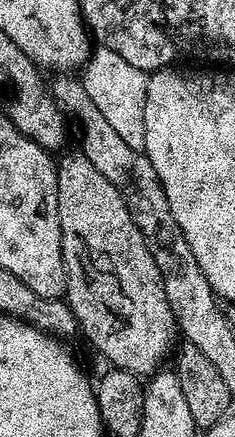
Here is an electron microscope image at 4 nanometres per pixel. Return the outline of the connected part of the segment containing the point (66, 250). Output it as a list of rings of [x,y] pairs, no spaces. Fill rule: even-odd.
[[[80,154],[74,156],[65,156],[62,160],[56,161],[57,165],[57,193],[59,194],[59,226],[61,227],[61,249],[63,250],[63,258],[65,259],[65,296],[73,317],[77,319],[78,329],[110,360],[114,369],[121,369],[127,372],[133,372],[140,378],[148,378],[162,367],[161,364],[165,360],[165,355],[169,352],[169,347],[173,344],[173,339],[178,339],[179,329],[177,327],[177,319],[171,314],[171,306],[167,302],[167,294],[163,290],[163,282],[159,274],[159,266],[155,266],[155,258],[151,254],[151,250],[147,246],[144,234],[139,230],[139,226],[134,222],[131,210],[127,206],[127,202],[123,198],[123,194],[119,194],[119,190],[115,186],[111,186],[111,182],[107,182],[107,178],[103,178],[103,174],[99,174],[99,170],[95,170],[95,166],[91,166],[91,162],[87,162],[87,158]]]

